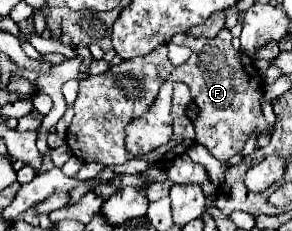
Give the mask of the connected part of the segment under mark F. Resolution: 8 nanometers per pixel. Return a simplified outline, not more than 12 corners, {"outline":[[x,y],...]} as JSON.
{"outline":[[176,34],[191,58],[197,142],[217,160],[273,134],[253,60],[215,38]]}

